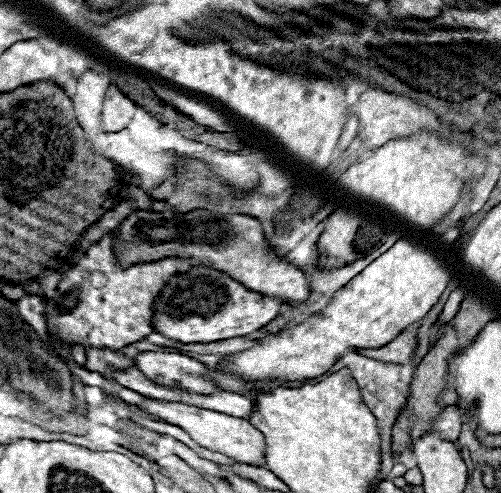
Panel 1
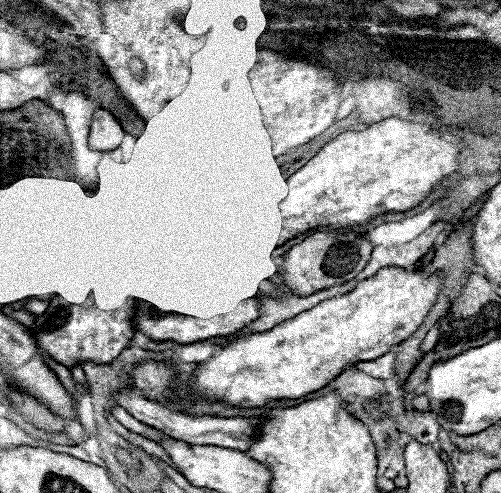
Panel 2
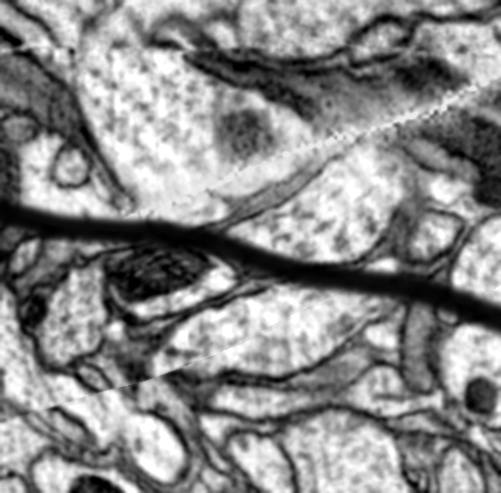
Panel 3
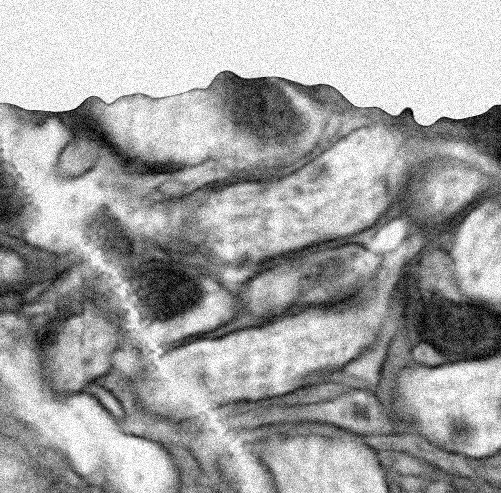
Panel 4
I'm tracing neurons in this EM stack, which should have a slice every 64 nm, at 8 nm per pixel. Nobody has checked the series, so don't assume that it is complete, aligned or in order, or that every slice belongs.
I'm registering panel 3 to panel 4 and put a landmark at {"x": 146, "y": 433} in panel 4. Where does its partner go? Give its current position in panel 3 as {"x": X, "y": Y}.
{"x": 162, "y": 409}

